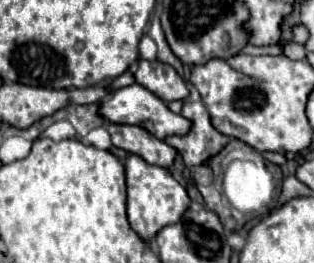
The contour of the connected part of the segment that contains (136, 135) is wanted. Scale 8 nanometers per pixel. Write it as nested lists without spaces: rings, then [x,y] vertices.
[[[107,122],[107,132],[111,136],[113,146],[127,150],[131,154],[141,156],[149,164],[157,166],[171,166],[177,152],[167,142],[155,138],[151,132],[147,132],[141,126],[129,126],[129,124],[111,124]]]

